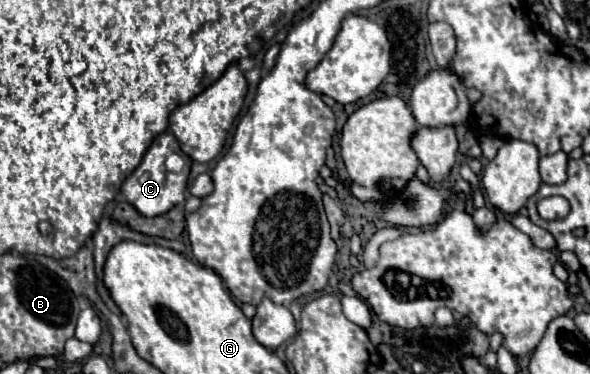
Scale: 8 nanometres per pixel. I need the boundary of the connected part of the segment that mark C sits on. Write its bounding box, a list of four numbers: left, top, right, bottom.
[122,132,190,216]

